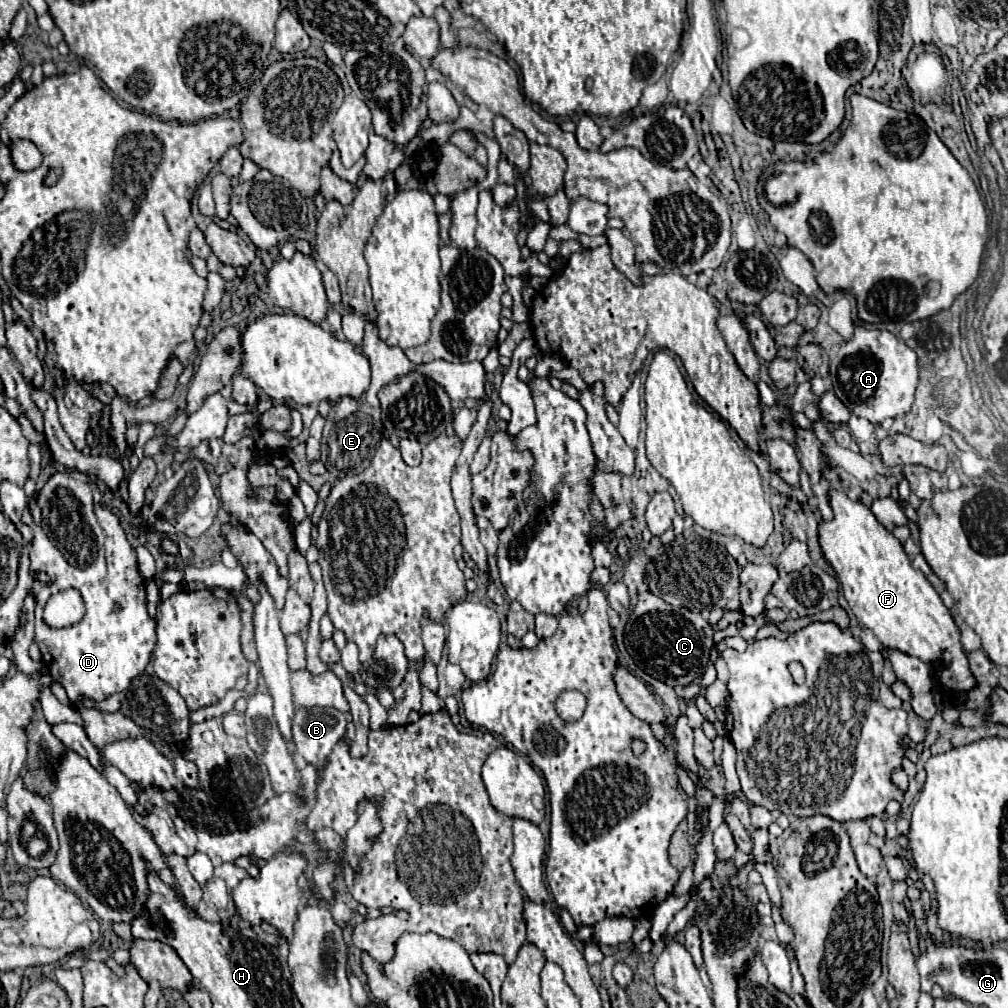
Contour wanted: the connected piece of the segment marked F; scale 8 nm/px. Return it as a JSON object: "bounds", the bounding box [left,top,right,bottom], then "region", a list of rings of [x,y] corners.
{"bounds":[818,490,976,704],"region":[[[830,490],[830,506],[834,510],[834,518],[822,522],[818,526],[820,532],[820,546],[824,558],[832,564],[838,582],[842,584],[844,598],[848,600],[850,610],[858,618],[860,628],[870,628],[884,648],[894,648],[908,656],[916,656],[928,666],[932,666],[934,684],[940,692],[946,694],[950,704],[958,702],[958,694],[966,694],[976,686],[976,678],[970,672],[968,656],[960,644],[960,630],[954,624],[950,610],[944,606],[940,594],[932,588],[926,576],[920,570],[914,570],[902,544],[874,518],[870,508],[862,502],[854,502],[846,496],[846,492]]]}

